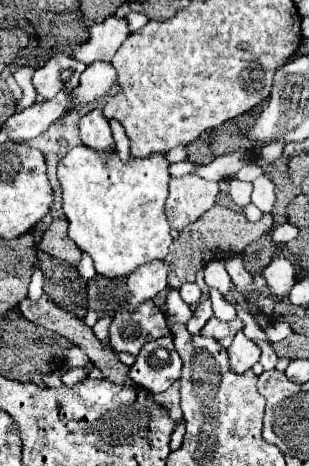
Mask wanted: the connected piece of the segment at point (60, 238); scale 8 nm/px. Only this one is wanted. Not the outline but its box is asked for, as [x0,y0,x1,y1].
[37,218,81,266]

